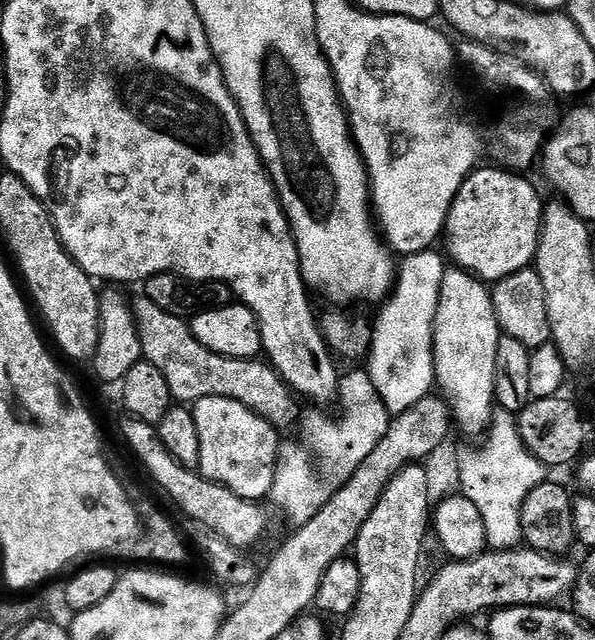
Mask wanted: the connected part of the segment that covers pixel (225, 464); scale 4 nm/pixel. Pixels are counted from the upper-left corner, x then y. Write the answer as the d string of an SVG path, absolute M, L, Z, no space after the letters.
M203 398L194 403L193 409L197 420L197 437L201 440L198 473L251 502L259 502L263 497L266 499L275 483L280 431L237 400Z

